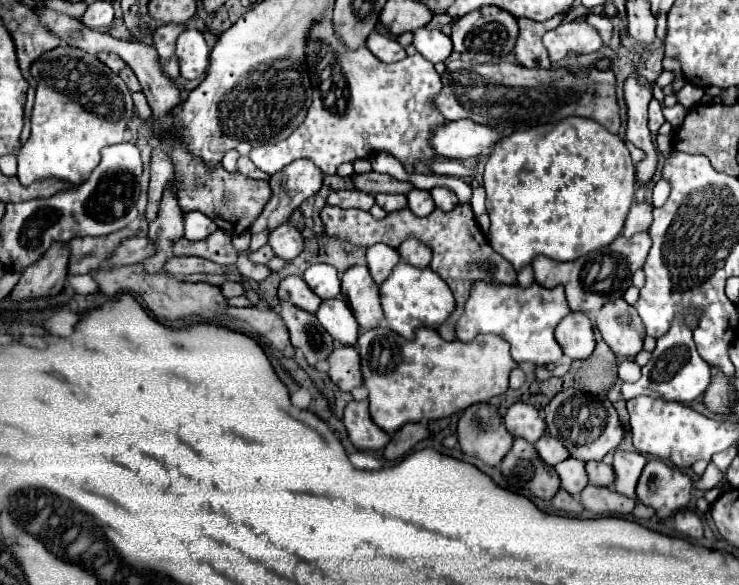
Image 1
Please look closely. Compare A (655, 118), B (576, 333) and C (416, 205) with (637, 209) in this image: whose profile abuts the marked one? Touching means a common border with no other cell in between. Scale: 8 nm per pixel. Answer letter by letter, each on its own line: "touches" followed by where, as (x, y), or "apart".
A: apart
B: apart
C: apart

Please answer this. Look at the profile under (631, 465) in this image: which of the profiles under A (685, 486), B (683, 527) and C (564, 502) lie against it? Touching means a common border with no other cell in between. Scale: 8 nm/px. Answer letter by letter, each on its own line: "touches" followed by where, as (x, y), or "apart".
A: touches (639, 476)
B: apart
C: apart

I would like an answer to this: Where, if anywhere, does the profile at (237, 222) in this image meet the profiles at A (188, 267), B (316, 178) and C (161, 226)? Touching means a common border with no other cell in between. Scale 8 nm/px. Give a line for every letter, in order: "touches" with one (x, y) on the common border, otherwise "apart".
A: apart
B: touches (265, 206)
C: touches (178, 200)

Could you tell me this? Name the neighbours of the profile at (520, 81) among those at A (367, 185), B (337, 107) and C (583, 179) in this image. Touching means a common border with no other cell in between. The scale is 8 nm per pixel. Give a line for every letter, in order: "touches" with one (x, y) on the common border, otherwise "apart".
A: apart
B: touches (435, 102)
C: touches (571, 116)

